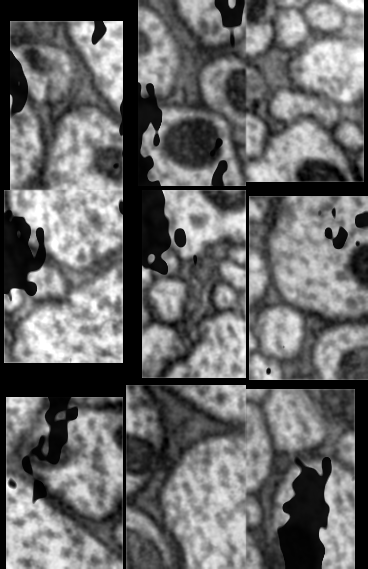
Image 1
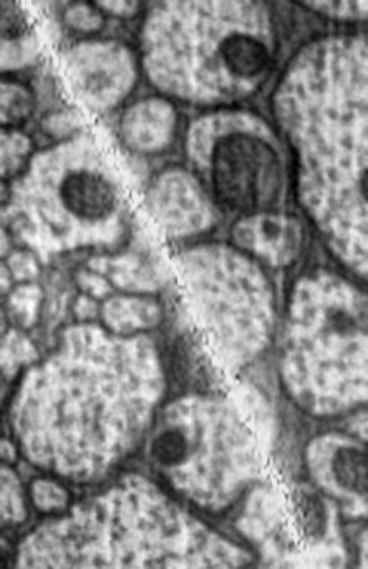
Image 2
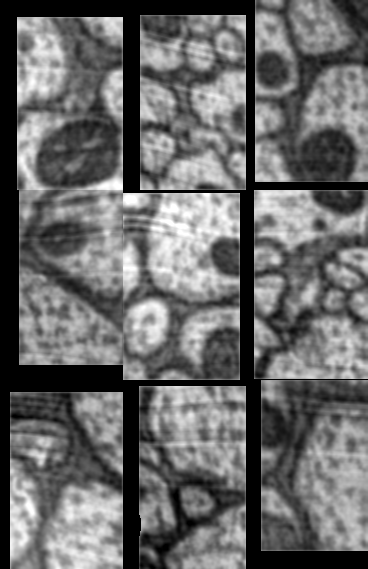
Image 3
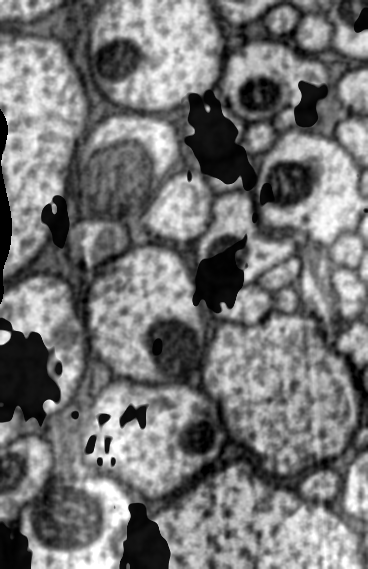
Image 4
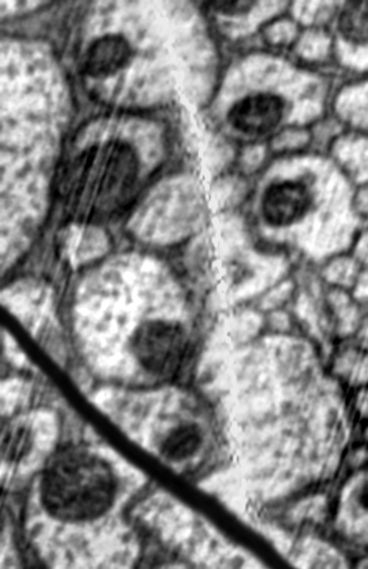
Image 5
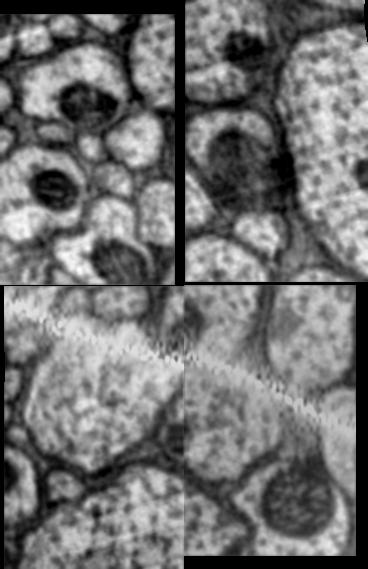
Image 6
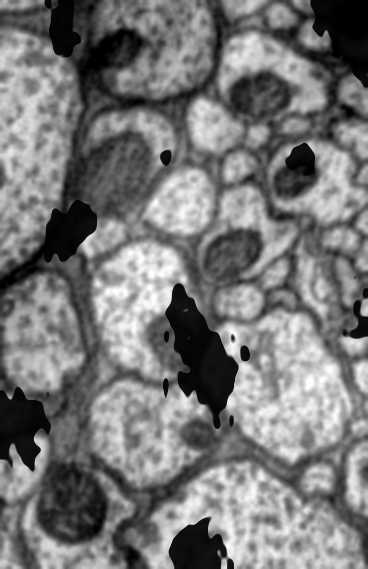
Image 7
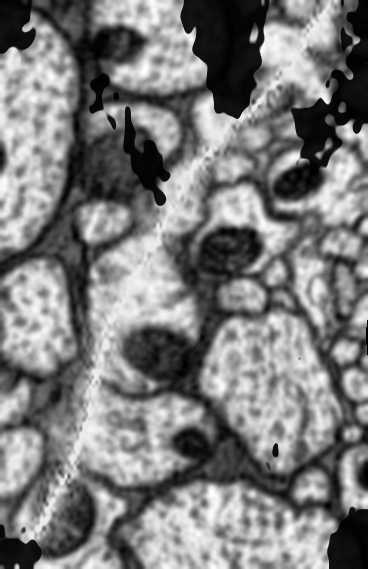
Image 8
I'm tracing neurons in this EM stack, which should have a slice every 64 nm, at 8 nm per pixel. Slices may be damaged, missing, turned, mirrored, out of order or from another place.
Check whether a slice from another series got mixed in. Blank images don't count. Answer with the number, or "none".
none

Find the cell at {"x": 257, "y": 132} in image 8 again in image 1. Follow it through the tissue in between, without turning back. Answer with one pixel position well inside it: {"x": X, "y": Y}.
{"x": 350, "y": 136}

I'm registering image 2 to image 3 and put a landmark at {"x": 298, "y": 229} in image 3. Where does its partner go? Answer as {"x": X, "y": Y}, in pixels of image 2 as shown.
{"x": 49, "y": 232}

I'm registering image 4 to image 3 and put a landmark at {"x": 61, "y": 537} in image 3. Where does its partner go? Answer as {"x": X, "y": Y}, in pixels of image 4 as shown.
{"x": 69, "y": 340}

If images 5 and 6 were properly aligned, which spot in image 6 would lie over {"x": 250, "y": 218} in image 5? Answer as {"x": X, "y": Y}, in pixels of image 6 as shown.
{"x": 90, "y": 205}

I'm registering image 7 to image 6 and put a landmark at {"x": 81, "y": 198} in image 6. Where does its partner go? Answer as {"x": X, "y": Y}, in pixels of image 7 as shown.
{"x": 270, "y": 188}

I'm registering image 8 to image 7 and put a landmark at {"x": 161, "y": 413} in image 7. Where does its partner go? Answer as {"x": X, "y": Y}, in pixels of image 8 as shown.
{"x": 148, "y": 424}

